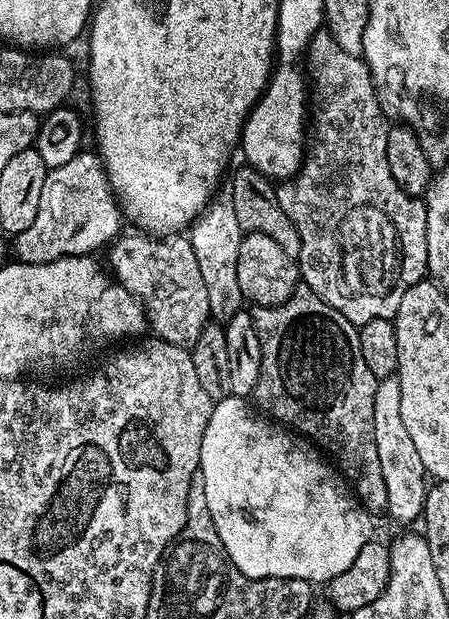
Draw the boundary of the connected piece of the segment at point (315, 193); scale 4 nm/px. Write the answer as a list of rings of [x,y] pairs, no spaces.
[[[320,30],[313,35],[309,43],[307,53],[307,76],[311,81],[311,104],[317,109],[311,112],[311,128],[317,131],[317,137],[312,137],[307,151],[304,153],[301,161],[301,169],[297,171],[296,176],[288,182],[282,183],[277,188],[277,197],[283,206],[283,210],[291,218],[295,230],[299,230],[299,242],[301,249],[296,259],[299,261],[299,276],[303,281],[304,287],[310,288],[327,306],[339,310],[343,318],[347,318],[353,324],[358,326],[371,322],[375,318],[384,320],[393,320],[399,310],[399,302],[403,302],[403,294],[411,286],[415,286],[423,279],[427,272],[427,214],[425,213],[424,199],[416,196],[408,196],[399,188],[399,184],[391,176],[390,167],[387,166],[387,136],[390,125],[387,123],[387,117],[381,111],[373,79],[369,73],[369,67],[365,64],[361,56],[352,56],[345,50],[339,50],[335,38],[327,30]]]

